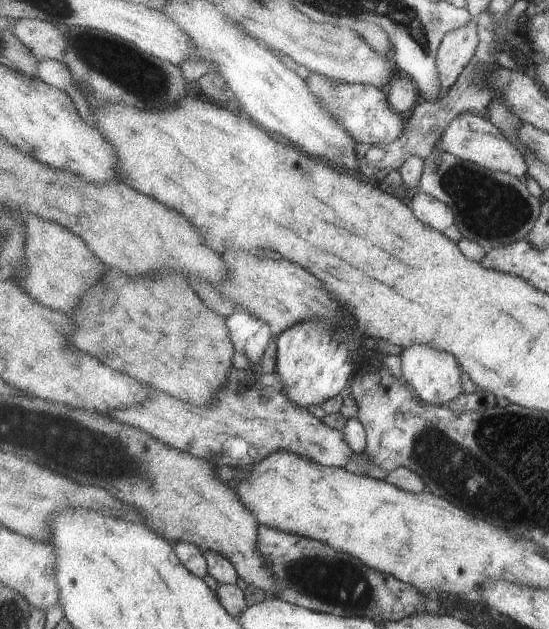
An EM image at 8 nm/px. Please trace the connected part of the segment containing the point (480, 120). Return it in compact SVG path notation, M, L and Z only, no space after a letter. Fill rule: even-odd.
M463 113L454 118L451 124L444 129L437 147L447 150L457 158L474 162L489 170L512 174L520 179L525 179L525 174L528 174L526 156L507 138L499 126L495 126L495 123L483 114Z

